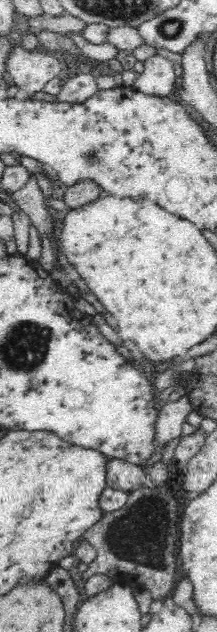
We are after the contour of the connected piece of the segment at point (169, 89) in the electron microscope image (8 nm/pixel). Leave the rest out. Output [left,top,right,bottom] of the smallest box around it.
[132,54,176,97]

